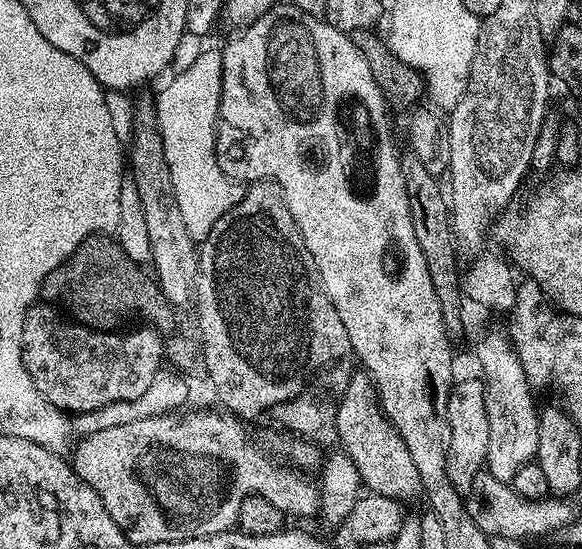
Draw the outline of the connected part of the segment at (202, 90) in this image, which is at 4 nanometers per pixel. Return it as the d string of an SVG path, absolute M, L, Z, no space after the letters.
M204 49L195 62L184 73L173 76L171 83L156 95L158 109L158 128L164 143L164 157L168 161L168 173L172 173L172 189L176 189L176 201L180 204L180 217L188 225L188 233L201 241L208 237L212 225L224 217L241 201L243 184L230 179L224 174L216 173L216 156L214 140L211 138L218 121L218 102L222 96L222 53L221 50Z

